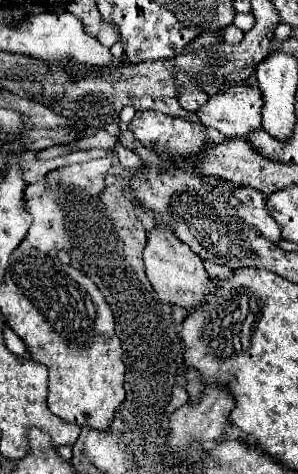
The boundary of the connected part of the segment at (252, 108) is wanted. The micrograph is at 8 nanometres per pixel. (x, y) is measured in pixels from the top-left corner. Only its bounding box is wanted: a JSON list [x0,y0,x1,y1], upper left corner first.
[194,86,264,138]

